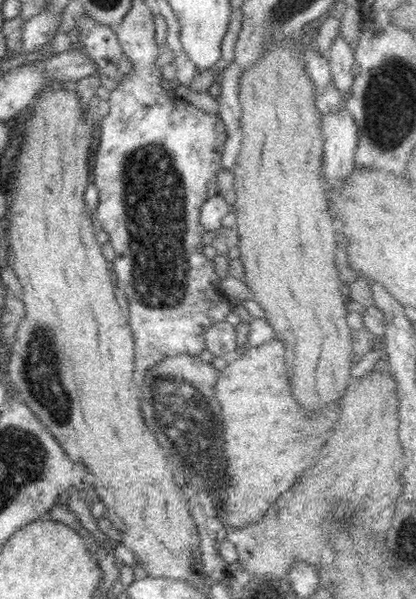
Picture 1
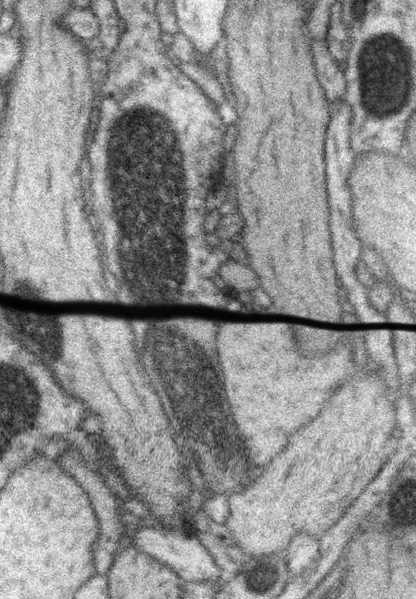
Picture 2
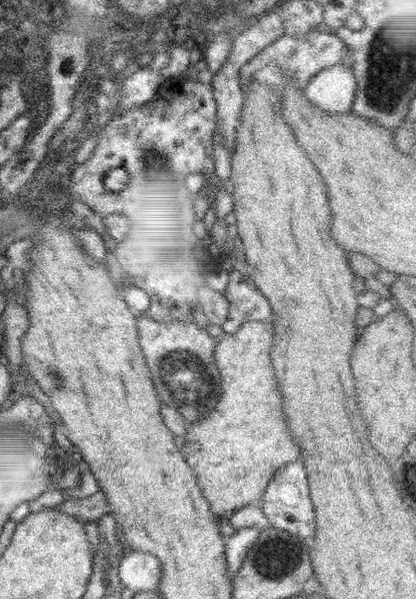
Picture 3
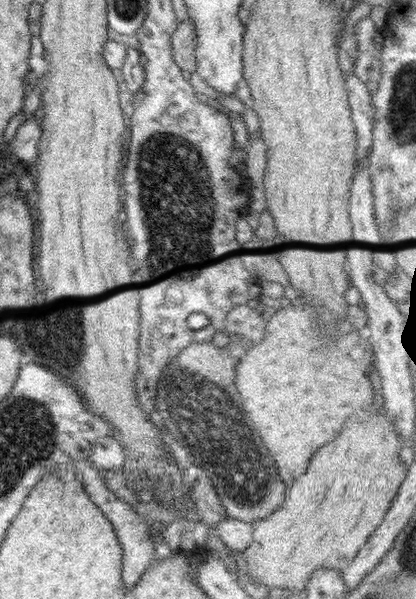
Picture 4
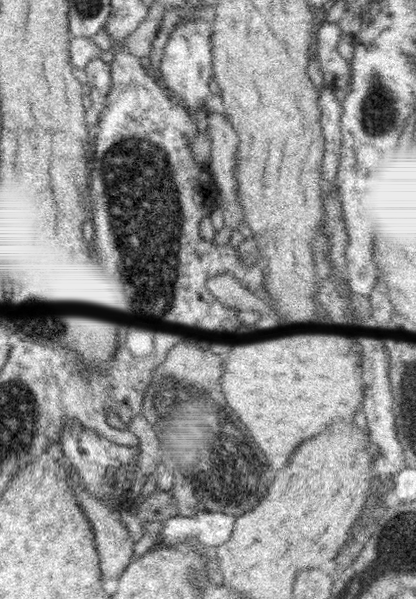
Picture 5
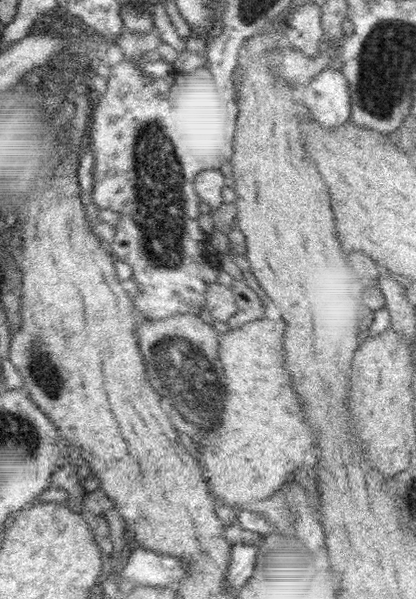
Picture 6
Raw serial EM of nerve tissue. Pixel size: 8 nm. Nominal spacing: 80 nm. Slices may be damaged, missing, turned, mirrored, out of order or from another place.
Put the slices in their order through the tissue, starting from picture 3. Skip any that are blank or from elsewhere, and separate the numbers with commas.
3, 6, 1, 2, 4, 5

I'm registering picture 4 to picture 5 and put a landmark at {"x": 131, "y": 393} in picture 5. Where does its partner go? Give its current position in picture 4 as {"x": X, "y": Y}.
{"x": 148, "y": 398}

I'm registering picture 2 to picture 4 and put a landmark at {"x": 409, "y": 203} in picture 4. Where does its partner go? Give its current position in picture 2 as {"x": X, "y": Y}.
{"x": 388, "y": 165}

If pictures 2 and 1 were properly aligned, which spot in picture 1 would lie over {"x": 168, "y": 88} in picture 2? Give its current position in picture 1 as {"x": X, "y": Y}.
{"x": 173, "y": 115}

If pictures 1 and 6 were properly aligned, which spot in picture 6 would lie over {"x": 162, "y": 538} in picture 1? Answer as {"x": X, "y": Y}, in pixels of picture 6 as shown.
{"x": 173, "y": 508}

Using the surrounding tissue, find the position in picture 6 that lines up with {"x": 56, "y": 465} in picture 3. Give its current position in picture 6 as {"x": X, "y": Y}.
{"x": 46, "y": 466}

